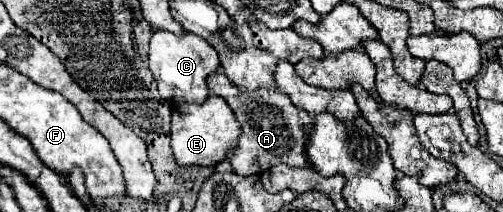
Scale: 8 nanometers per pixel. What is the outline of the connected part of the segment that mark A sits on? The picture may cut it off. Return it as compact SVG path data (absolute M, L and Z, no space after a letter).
M216 71L208 77L208 89L212 95L222 97L236 115L240 123L240 137L232 149L226 153L226 161L234 167L238 175L264 173L268 167L286 163L288 167L304 167L304 143L306 131L312 127L312 115L302 111L292 103L292 99L278 89L254 89L240 91L226 77L224 71Z

